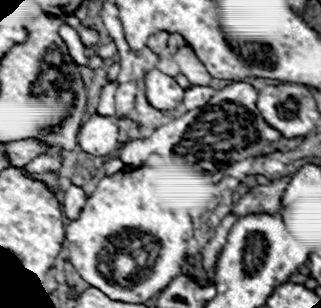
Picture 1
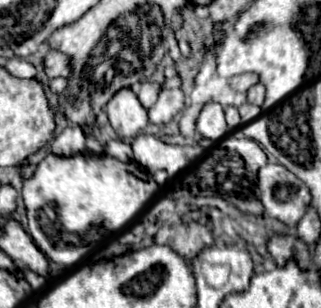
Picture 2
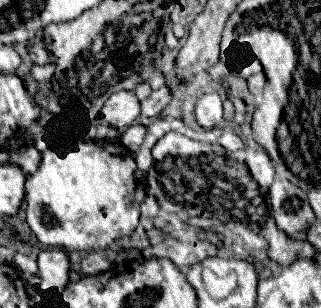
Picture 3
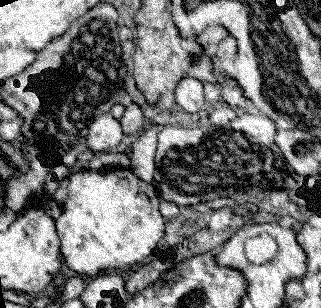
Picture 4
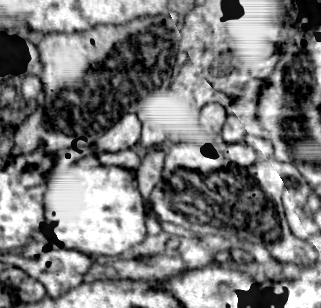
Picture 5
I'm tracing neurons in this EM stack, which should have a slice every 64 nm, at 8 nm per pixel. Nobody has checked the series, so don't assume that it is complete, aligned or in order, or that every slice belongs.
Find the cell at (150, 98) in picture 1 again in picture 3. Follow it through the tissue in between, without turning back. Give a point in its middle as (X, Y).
(209, 109)

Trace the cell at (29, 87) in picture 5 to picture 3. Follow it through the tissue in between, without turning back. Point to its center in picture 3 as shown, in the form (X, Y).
(44, 74)

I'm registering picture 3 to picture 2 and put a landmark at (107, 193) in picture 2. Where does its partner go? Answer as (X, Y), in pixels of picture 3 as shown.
(90, 169)

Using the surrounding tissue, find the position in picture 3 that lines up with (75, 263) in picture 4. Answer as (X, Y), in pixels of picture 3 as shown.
(39, 221)

